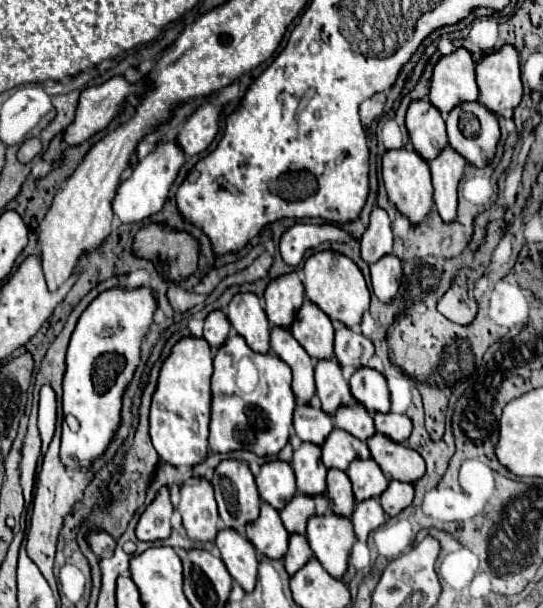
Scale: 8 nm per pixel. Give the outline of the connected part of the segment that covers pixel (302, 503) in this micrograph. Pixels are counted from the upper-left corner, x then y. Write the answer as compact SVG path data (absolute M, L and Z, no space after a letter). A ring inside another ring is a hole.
M300 493L280 511L282 523L286 527L286 531L292 533L306 533L306 523L310 517L324 513L328 507L328 499L326 497L316 497L316 501L308 501L308 497L300 497Z

